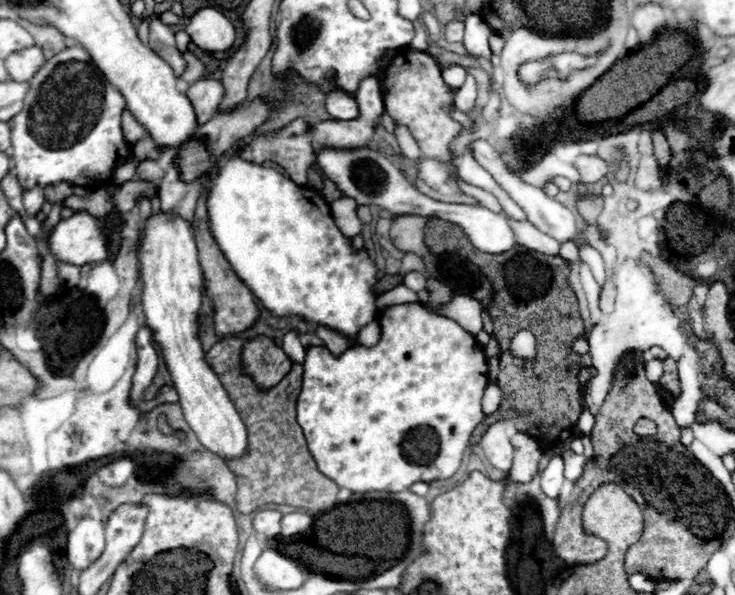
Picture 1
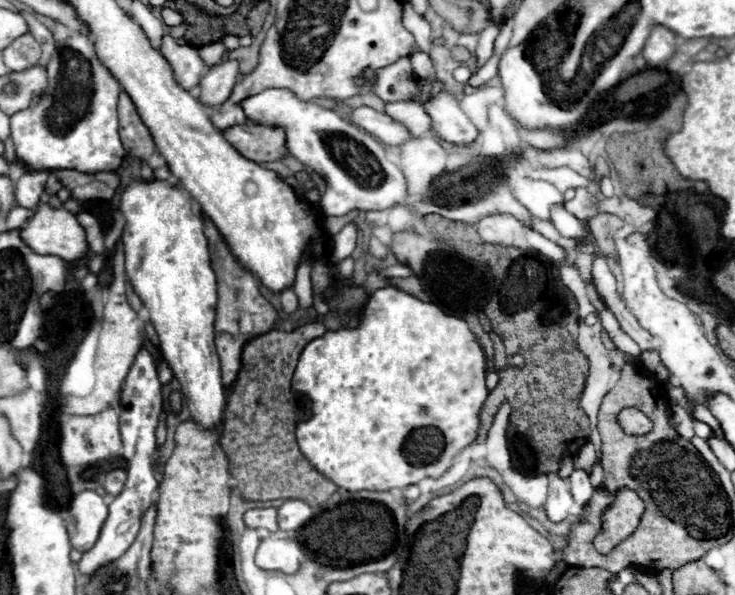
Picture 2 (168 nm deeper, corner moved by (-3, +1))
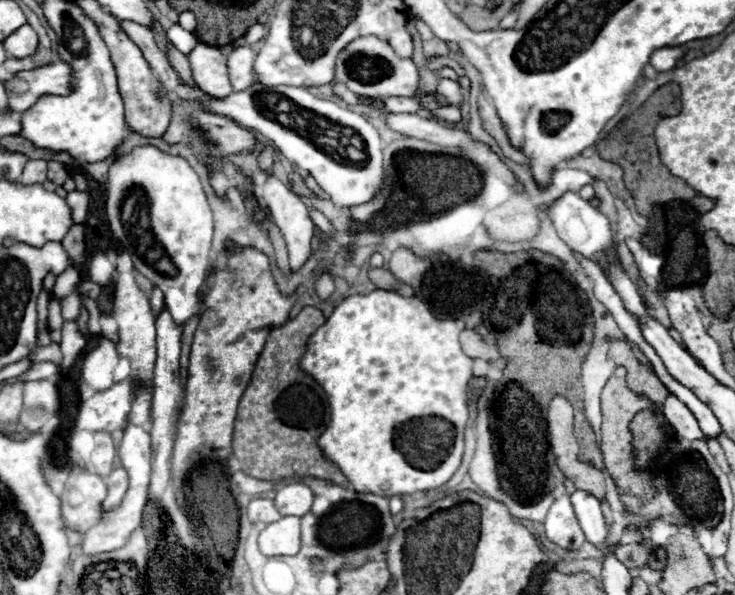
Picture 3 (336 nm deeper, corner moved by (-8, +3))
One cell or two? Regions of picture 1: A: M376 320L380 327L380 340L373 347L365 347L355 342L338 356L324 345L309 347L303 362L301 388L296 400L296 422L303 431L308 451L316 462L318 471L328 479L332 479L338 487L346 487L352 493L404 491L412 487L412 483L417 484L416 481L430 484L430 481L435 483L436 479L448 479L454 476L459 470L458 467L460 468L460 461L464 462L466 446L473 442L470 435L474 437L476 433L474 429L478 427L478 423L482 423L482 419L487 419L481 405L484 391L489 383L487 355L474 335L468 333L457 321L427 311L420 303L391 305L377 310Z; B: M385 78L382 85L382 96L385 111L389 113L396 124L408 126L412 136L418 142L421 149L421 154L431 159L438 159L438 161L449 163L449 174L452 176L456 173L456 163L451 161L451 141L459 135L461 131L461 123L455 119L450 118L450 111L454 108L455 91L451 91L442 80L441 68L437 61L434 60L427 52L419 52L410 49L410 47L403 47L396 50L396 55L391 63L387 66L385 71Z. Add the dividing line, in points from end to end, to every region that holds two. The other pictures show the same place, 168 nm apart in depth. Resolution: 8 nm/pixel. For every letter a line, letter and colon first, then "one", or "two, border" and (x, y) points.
A: one
B: one

